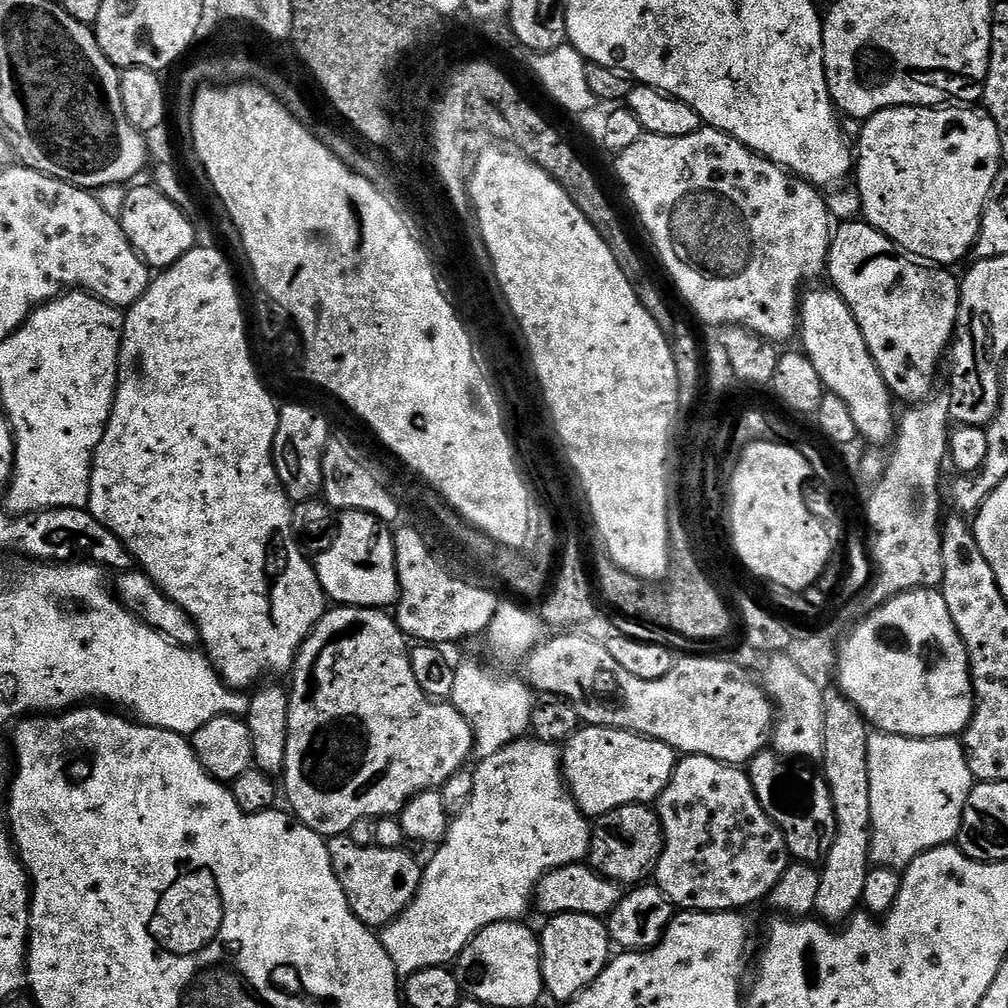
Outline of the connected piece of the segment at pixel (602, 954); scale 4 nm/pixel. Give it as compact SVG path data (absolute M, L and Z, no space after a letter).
M562 914L547 921L540 937L540 965L544 979L544 991L556 1000L567 1002L602 974L610 959L610 937L607 923L601 917L586 914Z

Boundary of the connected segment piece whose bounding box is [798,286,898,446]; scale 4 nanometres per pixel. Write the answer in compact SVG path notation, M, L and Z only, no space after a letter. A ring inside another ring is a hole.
M825 286L825 288L816 288L813 292L805 291L803 293L800 302L798 336L799 339L804 339L802 351L810 358L810 362L814 362L814 370L818 370L818 378L822 378L825 389L831 395L842 398L842 402L846 402L846 406L850 409L850 415L854 417L857 433L863 439L865 436L872 443L869 445L872 446L880 446L876 444L884 444L887 440L889 443L895 437L898 423L897 413L895 411L892 413L894 397L866 346L866 338L862 338L862 330L850 310L850 306L846 306L846 302L841 298L839 292Z

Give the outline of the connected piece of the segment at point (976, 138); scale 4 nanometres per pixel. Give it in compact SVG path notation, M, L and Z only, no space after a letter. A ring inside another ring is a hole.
M976 106L940 109L928 107L884 108L869 120L863 121L861 128L864 129L860 132L860 145L855 145L854 148L854 181L856 180L854 188L860 193L860 210L863 219L871 228L877 228L881 234L889 236L899 246L901 252L932 266L953 266L952 264L958 263L967 252L969 255L975 249L976 240L980 237L980 223L984 217L984 207L988 204L988 195L992 193L996 176L1002 167L998 126L988 117L987 111L979 107L972 108Z

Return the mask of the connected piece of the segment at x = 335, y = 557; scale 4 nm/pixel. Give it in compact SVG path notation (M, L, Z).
M341 511L328 546L329 548L320 557L315 557L314 567L325 597L333 605L384 610L397 603L400 587L396 573L396 542L393 529L385 521L379 520L369 512Z

